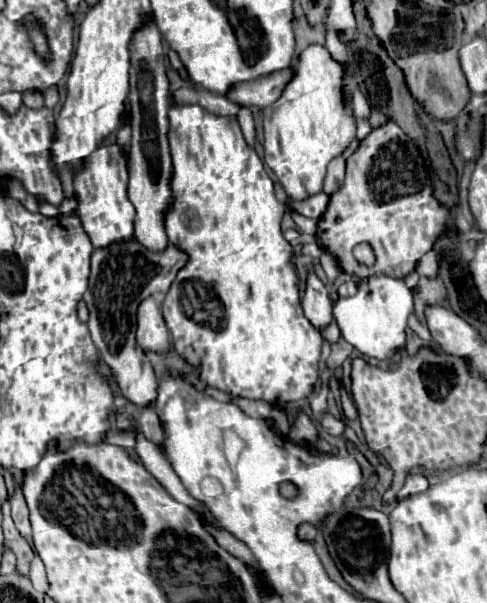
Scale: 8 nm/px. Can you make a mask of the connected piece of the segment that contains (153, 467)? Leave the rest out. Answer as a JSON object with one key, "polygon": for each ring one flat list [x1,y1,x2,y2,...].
{"polygon":[[138,433,138,443,134,447,134,451,140,455,142,465,164,485,164,489,180,503,188,505,194,511,202,511,204,505,196,499,192,499,188,495,188,491,184,489,184,485,180,483,178,475,172,471,172,465,168,463,168,459,164,457,164,453,150,441,146,441,146,437,142,433]]}

